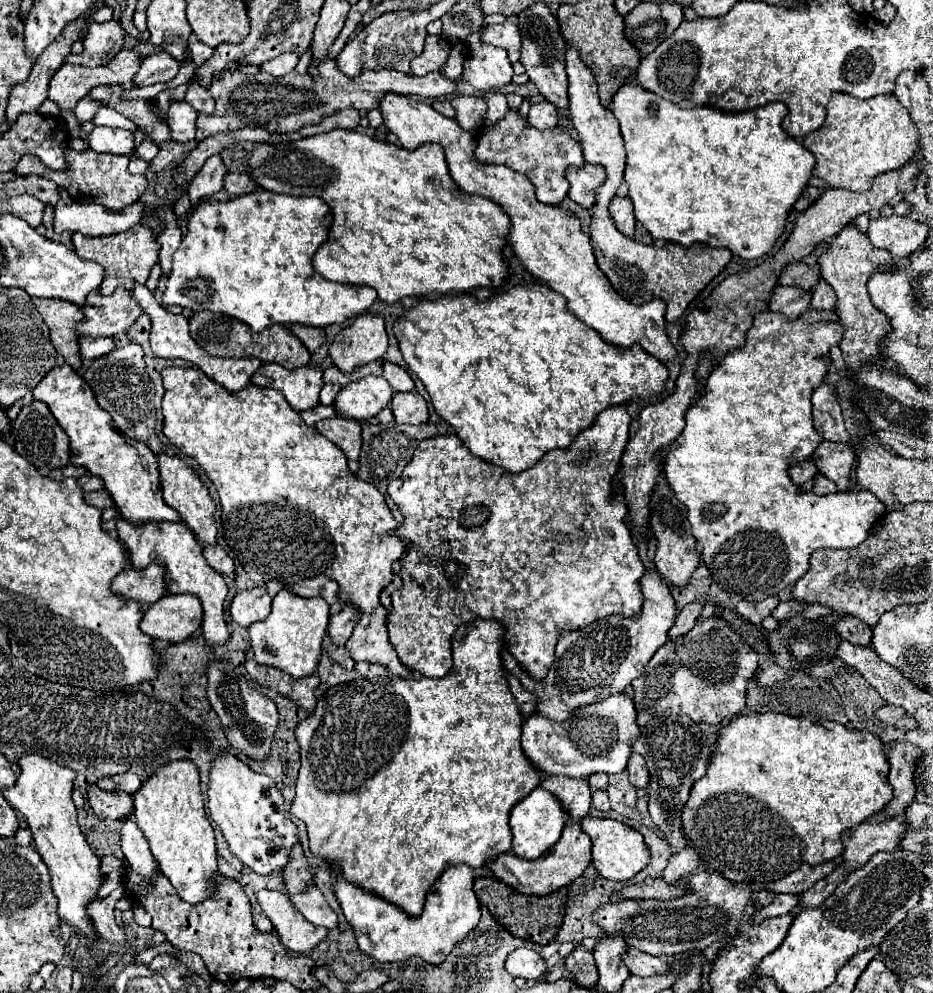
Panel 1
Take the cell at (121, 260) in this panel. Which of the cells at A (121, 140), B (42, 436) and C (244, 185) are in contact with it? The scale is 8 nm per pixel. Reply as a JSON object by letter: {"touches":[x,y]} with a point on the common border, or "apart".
{"A":"apart","B":"apart","C":"apart"}

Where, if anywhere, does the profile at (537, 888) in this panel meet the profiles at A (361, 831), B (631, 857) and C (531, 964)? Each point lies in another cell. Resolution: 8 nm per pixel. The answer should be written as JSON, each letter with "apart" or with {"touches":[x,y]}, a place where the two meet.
{"A":{"touches":[498,855]},"B":{"touches":[590,841]},"C":"apart"}

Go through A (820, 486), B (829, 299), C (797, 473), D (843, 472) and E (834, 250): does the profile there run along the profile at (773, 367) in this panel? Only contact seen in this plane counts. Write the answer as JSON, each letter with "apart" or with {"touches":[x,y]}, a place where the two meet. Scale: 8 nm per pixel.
{"A":{"touches":[823,494]},"B":{"touches":[821,310]},"C":{"touches":[787,471]},"D":{"touches":[815,449]},"E":{"touches":[840,324]}}

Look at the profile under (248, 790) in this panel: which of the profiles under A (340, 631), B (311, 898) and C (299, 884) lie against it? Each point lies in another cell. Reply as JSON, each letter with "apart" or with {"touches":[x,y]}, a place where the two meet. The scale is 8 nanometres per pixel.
{"A":"apart","B":"apart","C":{"touches":[288,855]}}

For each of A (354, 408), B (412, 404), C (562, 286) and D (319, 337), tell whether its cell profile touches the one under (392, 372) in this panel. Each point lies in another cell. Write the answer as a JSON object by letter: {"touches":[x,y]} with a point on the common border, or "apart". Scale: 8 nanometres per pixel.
{"A":{"touches":[388,383]},"B":{"touches":[404,391]},"C":"apart","D":"apart"}

